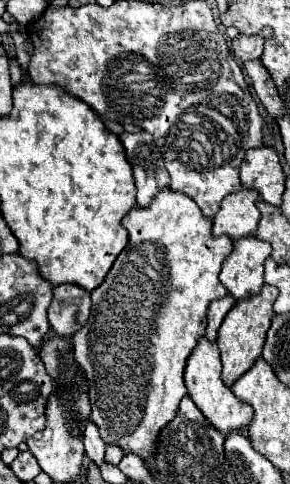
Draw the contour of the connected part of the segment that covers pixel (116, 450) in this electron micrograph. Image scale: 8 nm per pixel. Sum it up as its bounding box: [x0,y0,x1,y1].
[104,444,123,465]

